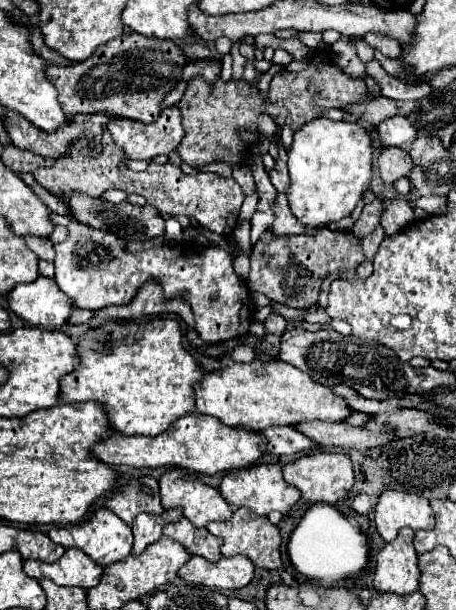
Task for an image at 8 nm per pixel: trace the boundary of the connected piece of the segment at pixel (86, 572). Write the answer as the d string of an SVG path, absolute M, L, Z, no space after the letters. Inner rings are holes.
M66 548L60 560L52 564L40 560L24 560L22 566L30 578L50 578L60 586L80 586L84 590L96 586L102 576L102 566L80 554L78 548Z

